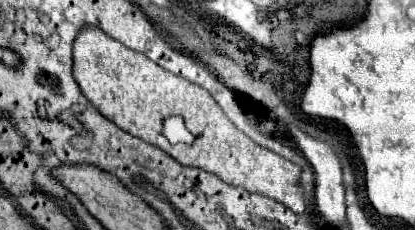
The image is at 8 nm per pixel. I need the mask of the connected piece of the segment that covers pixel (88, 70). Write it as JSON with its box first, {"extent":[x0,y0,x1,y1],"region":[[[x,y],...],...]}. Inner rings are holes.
{"extent":[73,26,305,214],"region":[[[83,26],[73,40],[73,78],[83,96],[121,130],[159,146],[183,166],[195,166],[213,172],[227,184],[241,186],[253,194],[269,196],[291,208],[295,214],[303,214],[305,200],[301,168],[283,156],[257,146],[251,138],[237,130],[213,96],[201,86],[163,70],[147,56],[129,50],[95,26]],[[157,114],[181,114],[187,128],[193,132],[201,130],[201,134],[193,144],[171,146],[165,136],[157,134]]]}

